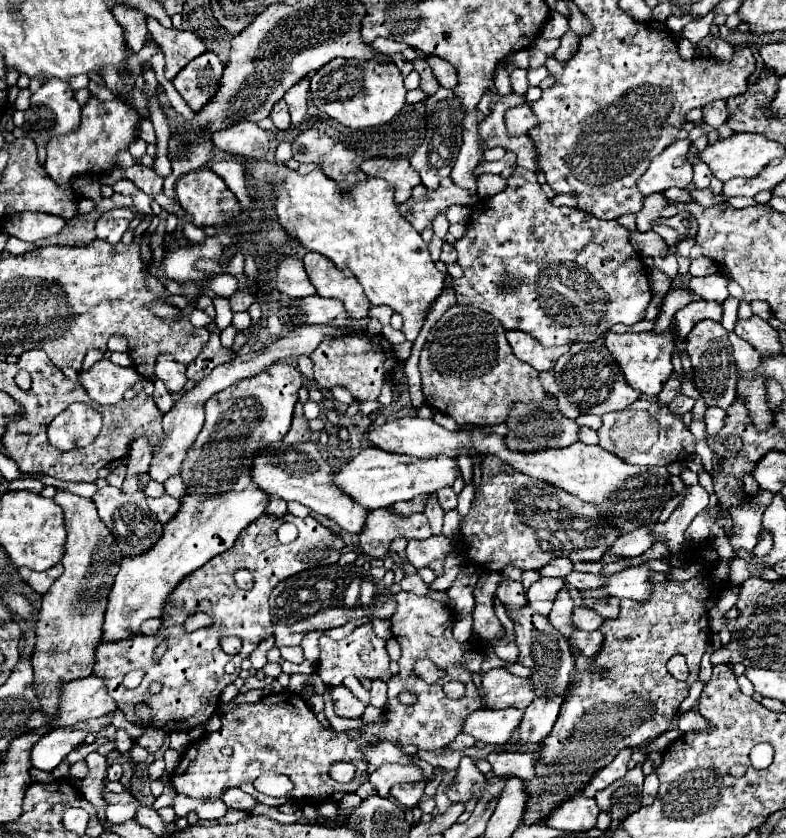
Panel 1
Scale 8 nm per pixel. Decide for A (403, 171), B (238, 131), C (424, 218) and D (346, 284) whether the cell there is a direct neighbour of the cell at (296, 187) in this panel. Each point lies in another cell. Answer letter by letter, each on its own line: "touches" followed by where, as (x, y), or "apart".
A: touches (387, 181)
B: touches (251, 158)
C: touches (407, 220)
D: touches (344, 268)

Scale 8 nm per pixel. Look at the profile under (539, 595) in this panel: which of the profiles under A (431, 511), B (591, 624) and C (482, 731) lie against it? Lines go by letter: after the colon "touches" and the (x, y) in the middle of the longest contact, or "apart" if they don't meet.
A: apart
B: apart
C: apart

